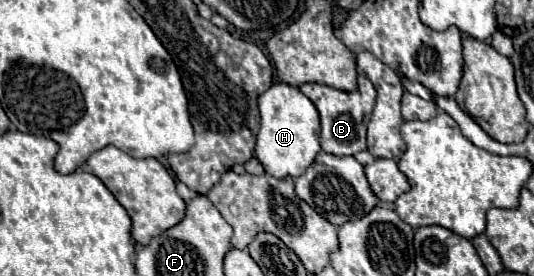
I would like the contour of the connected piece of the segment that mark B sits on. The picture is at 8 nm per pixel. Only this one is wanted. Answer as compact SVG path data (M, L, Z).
M360 73L358 75L358 89L354 91L338 91L328 89L316 83L306 83L300 91L316 105L320 113L320 145L322 151L332 155L356 155L358 151L366 149L366 117L372 113L376 101L376 89L372 81Z

